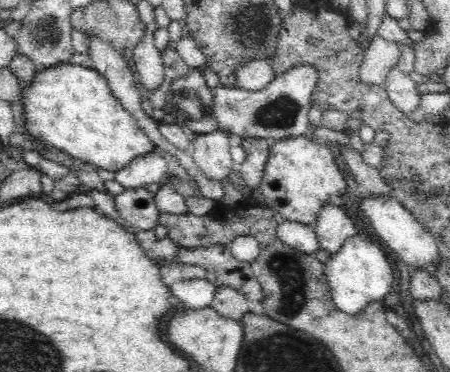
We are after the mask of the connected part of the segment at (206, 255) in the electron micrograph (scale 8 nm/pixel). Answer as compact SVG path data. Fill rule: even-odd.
M215 245L207 248L188 249L178 247L173 262L179 265L197 265L206 270L206 279L212 285L230 286L247 297L247 300L263 298L258 277L251 264L239 262L227 246Z

